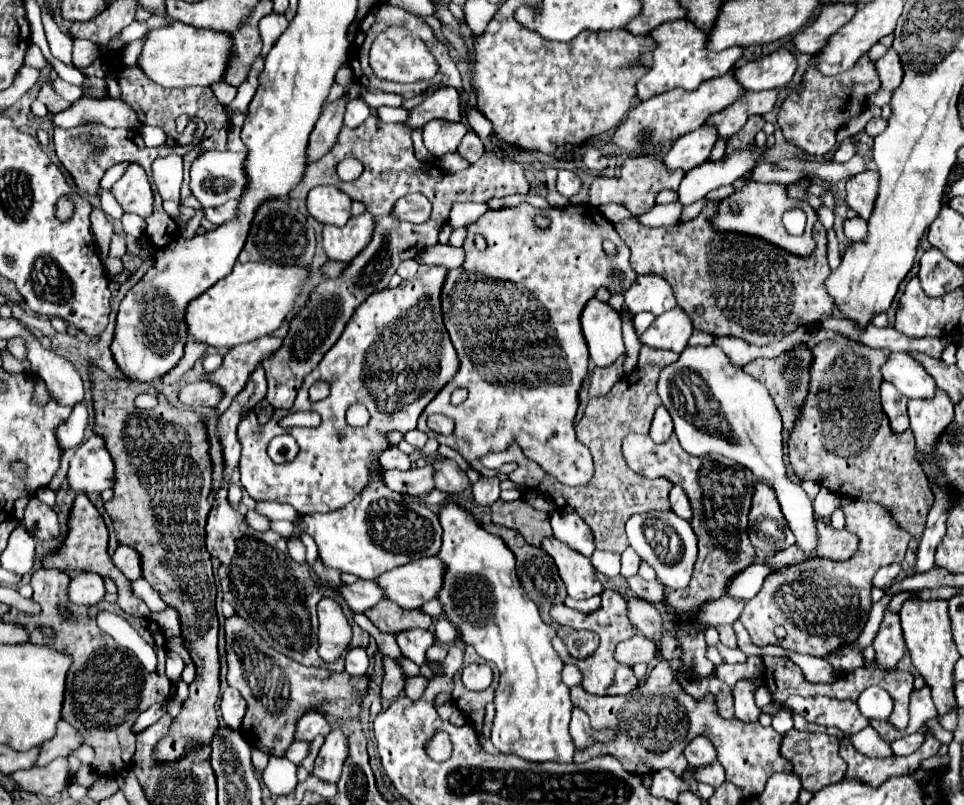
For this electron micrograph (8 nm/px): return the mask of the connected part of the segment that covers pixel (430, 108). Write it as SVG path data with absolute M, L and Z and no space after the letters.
M448 86L448 88L434 92L418 108L410 110L410 118L406 120L406 124L410 128L422 128L426 122L430 122L434 118L460 122L460 118L462 118L462 114L460 114L460 92L456 88Z

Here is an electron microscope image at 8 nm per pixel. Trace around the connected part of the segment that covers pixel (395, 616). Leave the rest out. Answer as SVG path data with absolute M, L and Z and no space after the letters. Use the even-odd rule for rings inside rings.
M388 598L378 602L374 608L366 610L366 616L374 622L374 626L378 626L382 632L388 632L388 634L396 634L416 626L430 628L430 622L432 622L432 618L420 608L406 610L406 608L400 608L398 604L392 604Z

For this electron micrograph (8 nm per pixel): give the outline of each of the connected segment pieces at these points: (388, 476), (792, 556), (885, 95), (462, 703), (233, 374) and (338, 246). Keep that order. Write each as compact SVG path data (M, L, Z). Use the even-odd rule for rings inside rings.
M410 468L408 472L400 470L384 470L384 484L390 490L400 492L402 496L422 496L424 492L434 488L432 482L432 468Z
M796 546L792 548L786 548L782 552L776 552L772 556L766 558L766 562L772 566L772 568L782 568L782 566L790 566L790 564L796 564L796 562L804 562L808 560L808 556L804 556Z
M888 50L888 54L884 58L878 60L876 64L876 72L880 76L880 88L874 94L874 98L870 98L870 104L889 104L892 100L892 92L900 86L904 70L900 64L900 56L896 56L894 50Z
M495 667L493 669L493 681L490 688L482 690L482 692L472 692L468 688L462 686L460 676L454 676L454 692L452 692L452 700L456 702L458 710L462 714L466 714L468 722L472 724L478 740L482 738L482 722L484 722L484 706L488 702L492 702L494 698L494 690L498 687L499 672Z
M264 336L260 340L254 340L252 344L242 344L240 348L232 348L224 354L222 366L206 376L208 382L214 382L224 390L224 398L216 406L218 414L222 414L230 406L232 398L244 388L248 376L258 368L258 364L272 356L272 352L280 350L280 342L282 338Z
M364 212L356 218L350 218L342 228L338 226L324 226L324 252L330 260L352 262L360 250L368 246L374 232L374 216Z

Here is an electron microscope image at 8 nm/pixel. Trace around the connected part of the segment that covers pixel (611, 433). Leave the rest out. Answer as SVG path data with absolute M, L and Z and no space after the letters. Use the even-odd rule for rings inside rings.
M642 346L636 372L628 376L628 380L620 380L612 386L612 390L606 396L590 398L584 418L576 426L576 438L592 452L594 458L594 476L586 486L564 486L558 480L552 480L552 476L536 476L536 464L532 460L520 458L518 468L508 474L510 480L524 484L524 488L540 490L548 498L554 500L556 508L564 512L564 508L576 512L594 532L594 544L598 550L608 550L614 554L622 554L628 548L624 524L632 514L650 512L650 510L670 510L668 492L672 490L672 482L668 478L646 478L636 472L632 472L624 460L624 454L620 452L620 444L628 432L636 434L648 434L650 422L654 418L656 408L662 404L660 396L656 392L658 372L668 366L670 362L676 362L678 354L668 350L656 350Z

